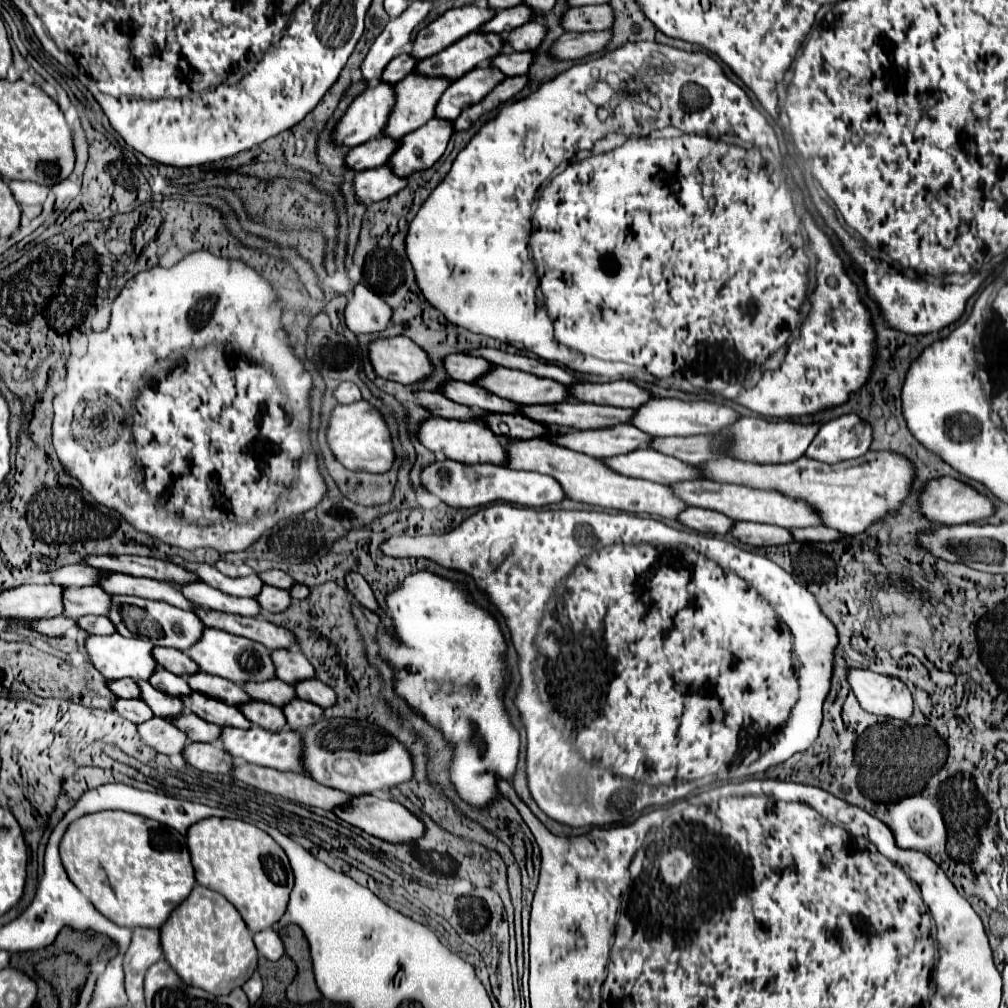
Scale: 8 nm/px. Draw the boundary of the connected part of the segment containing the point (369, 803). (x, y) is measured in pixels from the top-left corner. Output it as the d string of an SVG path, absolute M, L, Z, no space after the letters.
M375 795L353 797L351 803L343 805L341 809L335 809L335 815L341 817L343 821L347 821L349 825L359 827L365 833L369 833L373 837L379 837L383 841L389 841L389 843L413 843L413 841L417 841L425 835L423 821L415 813L411 813L399 801L383 801Z

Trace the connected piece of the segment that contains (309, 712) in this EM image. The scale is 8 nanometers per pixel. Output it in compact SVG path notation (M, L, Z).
M293 699L291 703L287 703L287 707L283 707L283 713L287 717L289 729L299 731L299 729L307 729L307 727L315 725L319 721L319 717L323 715L323 709L315 703L309 703L303 699Z

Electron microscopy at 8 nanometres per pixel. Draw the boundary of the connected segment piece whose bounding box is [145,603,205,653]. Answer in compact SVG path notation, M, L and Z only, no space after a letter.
M161 603L161 619L155 605L151 605L145 611L149 611L149 615L153 615L161 623L165 647L173 647L187 653L189 647L193 647L193 643L199 643L199 635L203 635L205 627L195 613L181 611L169 603Z

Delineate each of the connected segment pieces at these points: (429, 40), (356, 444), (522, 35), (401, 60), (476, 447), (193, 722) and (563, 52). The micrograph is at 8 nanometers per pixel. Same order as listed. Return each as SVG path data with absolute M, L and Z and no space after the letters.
M465 5L445 11L439 19L435 19L431 25L419 31L415 39L413 55L417 59L425 59L429 55L443 51L445 47L453 45L457 39L483 27L483 23L491 19L491 15L495 15L495 9L477 7L477 5Z
M369 401L337 405L329 419L327 439L329 439L329 445L335 453L335 457L351 471L387 473L393 467L395 447L391 441L391 433L387 429L383 415Z
M531 21L507 33L505 43L511 45L515 51L529 51L529 49L537 49L545 39L545 35L547 35L547 25L543 25L541 21Z
M399 55L395 57L387 67L385 67L385 73L383 73L383 81L387 83L399 83L399 79L403 79L405 75L409 75L417 65L417 59L413 55Z
M433 417L421 425L419 439L437 457L447 457L459 463L493 463L493 465L507 463L507 439L495 435L485 423L481 425L479 421L455 421L455 419Z
M191 713L179 715L171 723L175 727L179 727L189 737L189 741L193 741L193 743L211 743L211 741L217 741L219 739L219 731L221 731L219 725L207 723L207 721L199 719L197 715L191 715Z
M591 31L591 33L565 33L553 47L551 55L557 59L581 59L591 53L605 49L613 39L611 31Z

